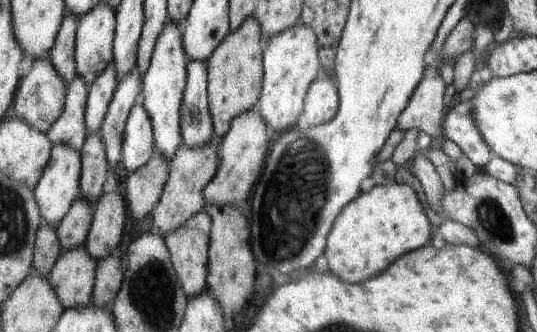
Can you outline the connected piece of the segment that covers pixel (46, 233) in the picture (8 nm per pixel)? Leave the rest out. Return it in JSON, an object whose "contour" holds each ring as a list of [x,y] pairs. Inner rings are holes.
{"contour":[[[42,220],[42,227],[35,239],[33,269],[44,278],[48,277],[61,252],[62,247],[55,228],[49,226],[46,220]]]}

